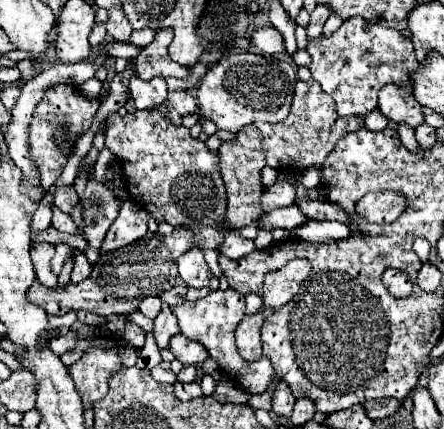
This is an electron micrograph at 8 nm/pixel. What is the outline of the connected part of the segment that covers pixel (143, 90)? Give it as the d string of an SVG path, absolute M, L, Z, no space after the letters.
M133 76L133 80L129 82L129 92L137 110L151 110L165 102L167 84L165 78L153 78L145 82L139 76Z

